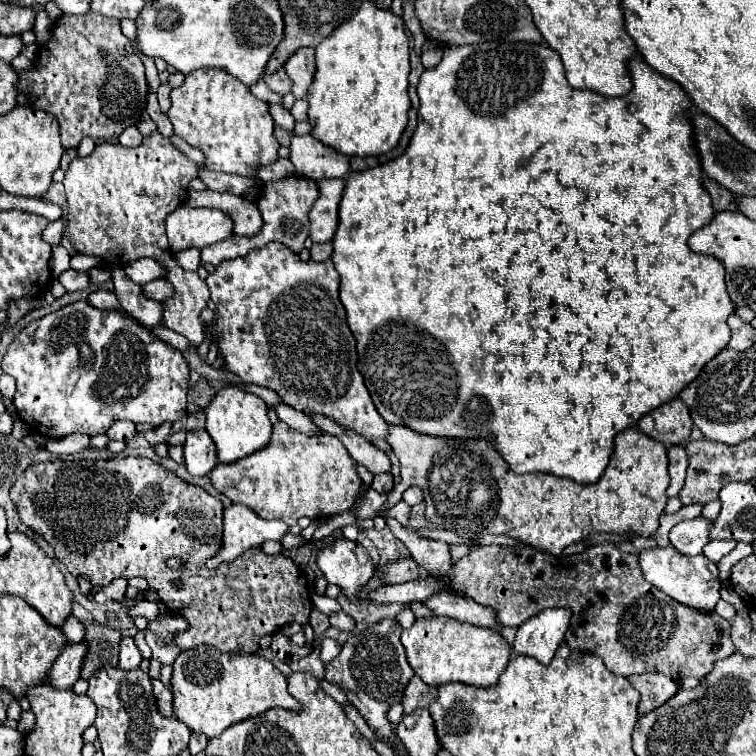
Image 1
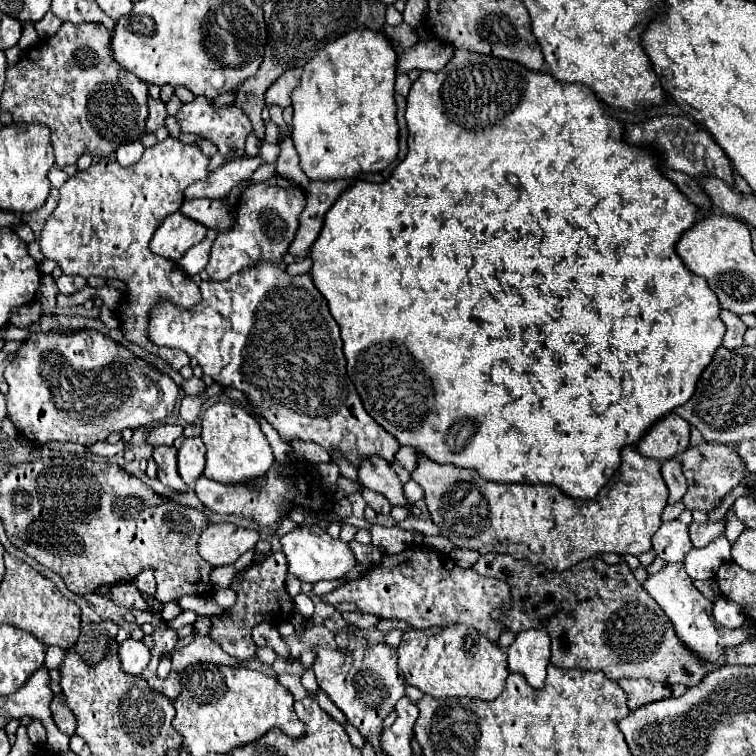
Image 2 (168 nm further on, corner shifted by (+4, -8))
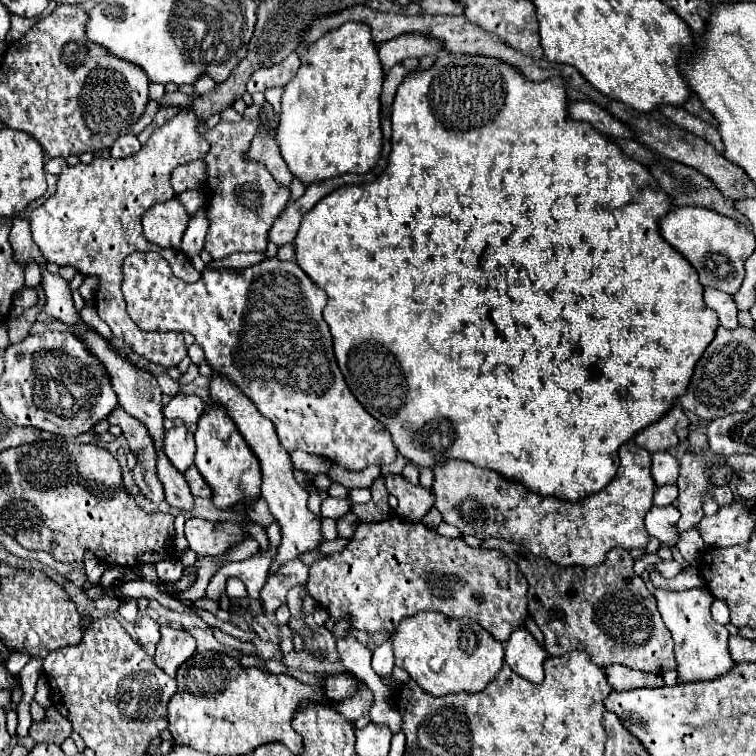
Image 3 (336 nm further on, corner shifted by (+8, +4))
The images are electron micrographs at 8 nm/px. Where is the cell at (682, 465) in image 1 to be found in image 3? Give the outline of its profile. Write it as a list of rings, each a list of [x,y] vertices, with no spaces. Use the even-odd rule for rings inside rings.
[[[657,452],[657,454],[651,454],[653,458],[653,466],[651,466],[651,472],[653,472],[653,478],[659,486],[665,486],[665,484],[675,484],[677,478],[679,478],[679,462],[675,456],[671,456],[669,452]]]

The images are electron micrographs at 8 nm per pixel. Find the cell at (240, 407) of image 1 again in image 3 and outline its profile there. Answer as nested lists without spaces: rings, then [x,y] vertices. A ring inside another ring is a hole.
[[[209,406],[203,416],[197,422],[195,430],[195,442],[197,442],[197,452],[195,452],[195,466],[205,478],[205,482],[213,488],[215,496],[213,502],[219,508],[231,508],[237,502],[245,504],[255,504],[255,500],[261,496],[261,466],[257,456],[249,452],[243,436],[239,436],[231,416],[227,414],[225,408],[221,406]]]

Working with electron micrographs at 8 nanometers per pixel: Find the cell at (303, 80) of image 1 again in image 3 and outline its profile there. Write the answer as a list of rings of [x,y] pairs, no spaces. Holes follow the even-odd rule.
[[[293,52],[281,64],[275,64],[269,68],[259,68],[249,78],[247,92],[255,94],[255,92],[265,92],[267,88],[277,88],[277,86],[283,88],[295,76],[295,72],[299,70],[299,64],[301,64],[299,54]]]

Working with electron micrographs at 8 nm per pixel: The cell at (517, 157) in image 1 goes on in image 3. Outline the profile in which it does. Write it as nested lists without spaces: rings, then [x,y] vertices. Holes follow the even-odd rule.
[[[441,52],[441,56],[437,56],[435,64],[429,70],[415,70],[413,74],[405,76],[403,82],[397,88],[395,94],[395,102],[393,102],[393,112],[391,112],[391,122],[393,122],[393,148],[389,154],[389,164],[385,168],[385,172],[369,182],[369,184],[357,184],[357,186],[341,186],[335,192],[327,194],[319,204],[315,204],[315,208],[311,212],[307,212],[307,216],[303,216],[299,234],[295,238],[295,260],[301,266],[301,270],[319,286],[327,292],[329,302],[325,306],[323,318],[331,328],[331,336],[333,336],[333,348],[335,348],[335,356],[337,356],[337,364],[347,380],[349,390],[355,394],[355,398],[365,404],[365,410],[377,418],[393,436],[393,444],[395,448],[407,458],[411,460],[411,464],[417,466],[429,466],[433,468],[433,464],[437,464],[437,460],[445,460],[445,458],[461,458],[467,460],[471,464],[495,470],[499,474],[503,474],[509,480],[519,480],[521,484],[525,484],[529,490],[547,496],[553,494],[557,498],[563,500],[581,500],[587,494],[593,494],[601,488],[605,488],[617,468],[619,468],[619,446],[625,444],[629,438],[633,438],[639,430],[643,430],[645,426],[653,424],[655,420],[659,420],[673,404],[675,400],[685,394],[685,388],[691,380],[693,368],[697,364],[697,360],[701,358],[701,354],[705,352],[705,348],[709,346],[709,342],[715,336],[715,330],[719,326],[719,318],[717,314],[705,304],[703,300],[703,286],[699,282],[697,272],[693,270],[693,266],[673,248],[669,246],[661,234],[659,234],[659,226],[657,222],[671,210],[673,200],[669,198],[669,194],[665,196],[665,192],[661,188],[657,188],[657,182],[653,180],[651,172],[647,166],[627,158],[617,142],[611,142],[605,134],[597,132],[591,124],[577,124],[571,116],[569,116],[569,96],[567,96],[567,82],[553,78],[553,80],[545,80],[545,82],[535,82],[525,78],[521,72],[517,72],[517,68],[513,68],[511,64],[505,64],[497,58],[491,56],[481,56],[481,54],[455,54],[455,52]]]

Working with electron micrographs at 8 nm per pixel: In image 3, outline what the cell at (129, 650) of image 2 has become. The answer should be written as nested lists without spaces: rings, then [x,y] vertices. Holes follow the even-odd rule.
[[[143,616],[135,622],[135,632],[137,632],[137,642],[141,646],[155,646],[159,642],[159,626],[155,620]]]

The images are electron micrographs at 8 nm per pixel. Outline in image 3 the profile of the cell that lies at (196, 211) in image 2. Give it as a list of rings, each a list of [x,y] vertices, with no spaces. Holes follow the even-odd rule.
[[[187,190],[187,192],[181,192],[177,198],[181,200],[181,204],[185,206],[185,210],[187,210],[189,216],[193,216],[193,214],[203,206],[203,194],[201,194],[199,190]]]

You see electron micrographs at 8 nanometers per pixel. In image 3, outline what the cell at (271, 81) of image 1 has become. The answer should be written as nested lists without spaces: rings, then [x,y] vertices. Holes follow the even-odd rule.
[[[265,102],[263,110],[259,112],[259,120],[265,120],[265,122],[261,122],[261,126],[257,130],[257,136],[253,138],[253,142],[249,146],[249,158],[253,162],[263,164],[281,186],[289,186],[293,176],[289,174],[289,168],[285,166],[285,160],[281,160],[279,142],[277,142],[279,114],[275,114],[273,106],[269,102]]]

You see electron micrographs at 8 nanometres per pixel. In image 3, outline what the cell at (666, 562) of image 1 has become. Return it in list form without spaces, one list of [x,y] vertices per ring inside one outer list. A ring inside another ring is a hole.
[[[655,588],[655,598],[659,604],[659,612],[663,616],[665,626],[673,634],[675,642],[675,660],[677,660],[677,674],[679,682],[699,682],[699,680],[713,680],[715,676],[721,676],[733,668],[733,660],[727,650],[727,638],[729,632],[725,626],[715,624],[711,618],[709,606],[711,606],[711,596],[709,590],[705,588],[695,588],[695,590],[663,590]]]

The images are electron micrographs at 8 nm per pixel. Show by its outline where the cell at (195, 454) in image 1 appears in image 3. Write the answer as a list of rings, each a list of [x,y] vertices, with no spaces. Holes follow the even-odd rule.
[[[175,426],[165,432],[165,454],[171,460],[171,464],[185,472],[193,466],[195,456],[195,440],[193,434],[185,426]]]

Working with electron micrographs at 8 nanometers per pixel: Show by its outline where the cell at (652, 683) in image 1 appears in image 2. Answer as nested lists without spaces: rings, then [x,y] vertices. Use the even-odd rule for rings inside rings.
[[[621,678],[621,680],[617,680],[617,684],[627,694],[629,710],[635,710],[635,708],[639,708],[643,704],[649,704],[649,702],[663,700],[663,698],[671,696],[671,690],[667,686],[663,686],[661,682],[651,682],[647,678],[639,678],[639,680]]]

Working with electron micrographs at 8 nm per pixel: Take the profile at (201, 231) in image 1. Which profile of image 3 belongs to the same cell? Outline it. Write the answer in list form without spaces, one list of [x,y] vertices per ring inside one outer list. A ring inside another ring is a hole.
[[[177,198],[169,202],[155,204],[143,214],[143,236],[161,248],[177,248],[181,246],[181,238],[185,234],[189,216]]]

